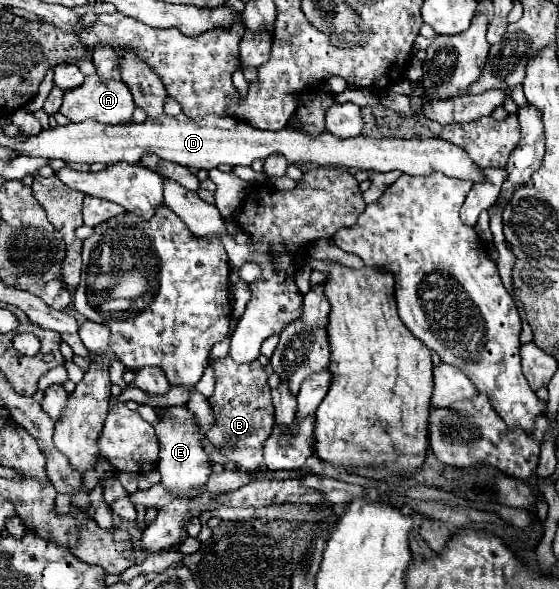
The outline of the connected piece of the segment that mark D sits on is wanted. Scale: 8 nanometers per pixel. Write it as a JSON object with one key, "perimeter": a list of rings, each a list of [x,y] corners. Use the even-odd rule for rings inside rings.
{"perimeter":[[[162,114],[158,118],[148,118],[142,124],[136,122],[120,122],[116,126],[100,124],[100,122],[80,122],[68,126],[56,126],[54,130],[42,130],[38,136],[28,136],[26,142],[18,144],[16,150],[24,156],[42,156],[42,158],[60,158],[64,162],[102,162],[106,166],[116,162],[138,164],[144,154],[156,154],[164,160],[188,166],[188,168],[204,168],[212,170],[220,164],[230,166],[250,166],[258,158],[268,158],[270,154],[282,154],[290,164],[314,162],[318,166],[346,166],[360,168],[370,172],[390,172],[400,170],[410,176],[426,176],[430,172],[442,172],[454,178],[466,178],[472,182],[482,182],[482,172],[478,166],[470,162],[470,156],[440,138],[430,140],[396,140],[396,138],[364,138],[356,136],[350,140],[332,138],[332,134],[320,134],[316,138],[292,130],[290,126],[278,132],[256,130],[244,122],[238,122],[232,116],[200,116],[188,118],[186,114],[168,116]]]}

